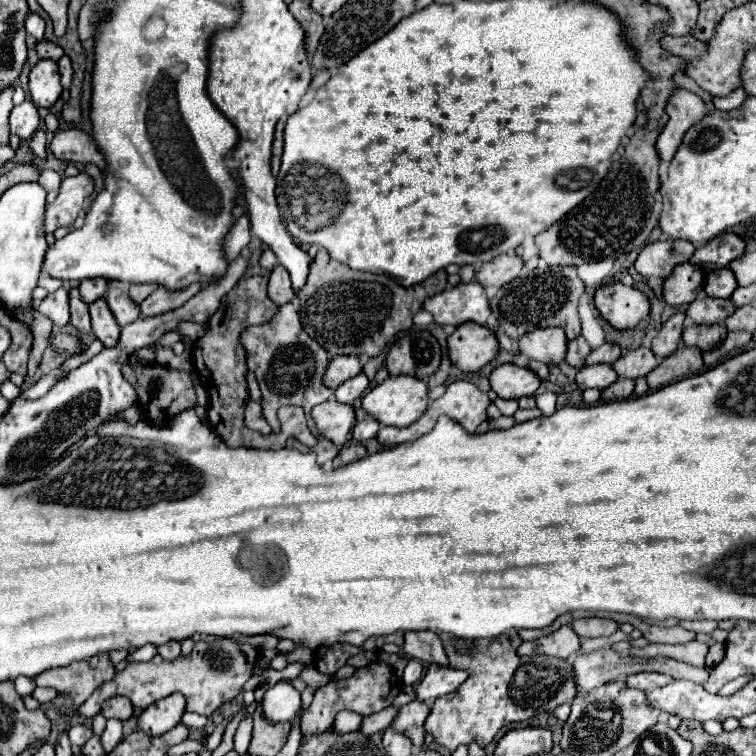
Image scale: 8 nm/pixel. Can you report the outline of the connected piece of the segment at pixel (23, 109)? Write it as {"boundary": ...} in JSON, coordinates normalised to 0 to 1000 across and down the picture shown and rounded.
{"boundary":[[[36,131],[17,144],[12,163],[15,163],[15,176],[20,176],[28,187],[33,187],[33,184],[41,184],[44,176],[52,171],[54,155],[49,142]]]}

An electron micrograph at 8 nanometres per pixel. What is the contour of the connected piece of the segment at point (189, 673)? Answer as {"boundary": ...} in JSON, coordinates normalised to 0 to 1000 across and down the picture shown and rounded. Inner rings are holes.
{"boundary":[[[313,843],[308,845],[274,845],[274,848],[261,848],[255,861],[250,866],[237,866],[229,874],[218,874],[213,866],[205,866],[202,872],[192,877],[171,877],[163,888],[152,893],[144,903],[136,903],[123,914],[123,919],[102,938],[107,948],[126,948],[134,940],[136,927],[152,919],[165,919],[173,925],[179,938],[192,938],[200,930],[224,922],[229,917],[239,917],[247,927],[247,938],[258,940],[263,946],[279,948],[287,938],[292,938],[298,930],[308,927],[321,906],[329,901],[329,877],[324,864],[319,861],[319,851]]]}

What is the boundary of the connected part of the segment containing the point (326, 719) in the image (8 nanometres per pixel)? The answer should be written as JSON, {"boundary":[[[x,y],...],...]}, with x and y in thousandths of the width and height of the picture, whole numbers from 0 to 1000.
{"boundary":[[[491,877],[485,882],[478,882],[462,898],[438,901],[435,906],[417,914],[414,930],[398,946],[398,970],[403,975],[430,970],[440,959],[440,951],[451,938],[462,938],[462,940],[470,940],[475,946],[491,946],[496,940],[504,940],[504,938],[517,933],[517,927],[522,925],[522,919],[528,914],[530,914],[530,903],[525,901],[525,896],[515,880]]]}

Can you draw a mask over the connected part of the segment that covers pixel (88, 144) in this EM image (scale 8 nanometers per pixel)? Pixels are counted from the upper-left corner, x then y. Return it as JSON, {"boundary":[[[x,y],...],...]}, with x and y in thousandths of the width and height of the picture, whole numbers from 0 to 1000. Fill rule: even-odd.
{"boundary":[[[102,168],[75,173],[65,194],[67,194],[67,202],[81,213],[126,216],[136,229],[142,226],[142,213],[139,208],[134,208],[134,200],[126,194],[120,181]]]}

